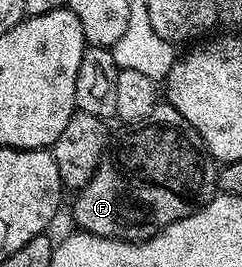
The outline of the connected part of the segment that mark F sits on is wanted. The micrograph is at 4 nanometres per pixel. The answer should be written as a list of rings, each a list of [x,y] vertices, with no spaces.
[[[160,101],[140,122],[126,125],[118,136],[109,140],[94,175],[75,195],[74,227],[105,239],[124,239],[128,243],[140,243],[158,235],[168,225],[196,213],[218,191],[219,164],[210,156],[200,133],[169,101]]]

